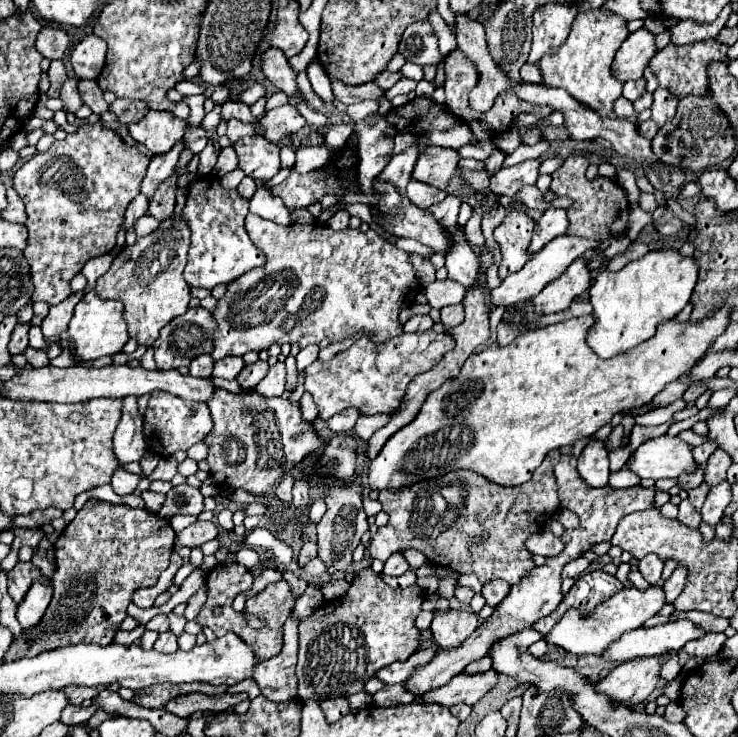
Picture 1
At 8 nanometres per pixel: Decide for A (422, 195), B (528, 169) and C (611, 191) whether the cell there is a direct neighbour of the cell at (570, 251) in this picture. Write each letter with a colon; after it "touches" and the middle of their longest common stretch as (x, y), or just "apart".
A: apart
B: apart
C: touches (582, 237)

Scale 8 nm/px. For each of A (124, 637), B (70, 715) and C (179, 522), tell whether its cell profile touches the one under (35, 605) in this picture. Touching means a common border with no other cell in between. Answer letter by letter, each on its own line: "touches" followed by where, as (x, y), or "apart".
A: apart
B: apart
C: apart

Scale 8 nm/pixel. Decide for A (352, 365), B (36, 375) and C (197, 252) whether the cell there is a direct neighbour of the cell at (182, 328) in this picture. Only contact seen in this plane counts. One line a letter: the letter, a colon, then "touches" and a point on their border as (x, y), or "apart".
A: apart
B: touches (167, 369)
C: apart

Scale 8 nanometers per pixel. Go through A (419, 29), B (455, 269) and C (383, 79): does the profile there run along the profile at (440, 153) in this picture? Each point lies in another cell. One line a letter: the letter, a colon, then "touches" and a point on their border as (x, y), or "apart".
A: apart
B: apart
C: apart

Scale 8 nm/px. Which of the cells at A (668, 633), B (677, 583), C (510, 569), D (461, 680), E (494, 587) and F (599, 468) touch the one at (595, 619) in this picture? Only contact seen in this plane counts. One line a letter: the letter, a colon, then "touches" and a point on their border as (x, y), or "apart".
A: touches (619, 637)
B: touches (664, 594)
C: apart
D: apart
E: apart
F: apart

